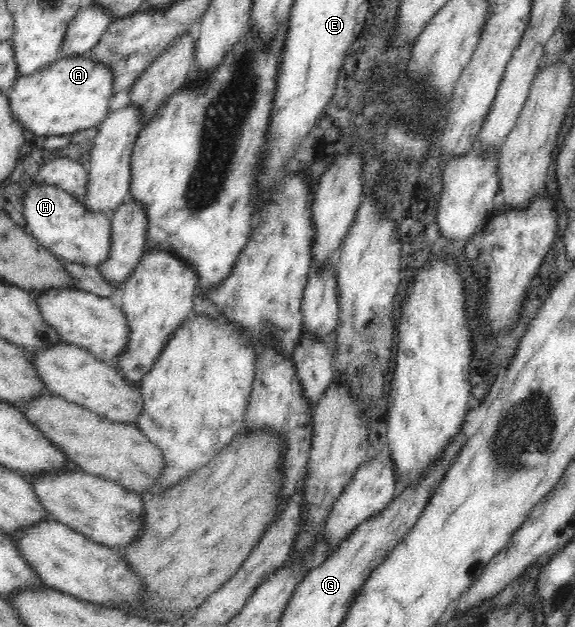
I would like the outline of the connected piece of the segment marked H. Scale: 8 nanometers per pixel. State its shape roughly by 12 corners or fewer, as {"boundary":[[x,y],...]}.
{"boundary":[[56,186],[22,191],[24,232],[57,258],[108,257],[114,210]]}

